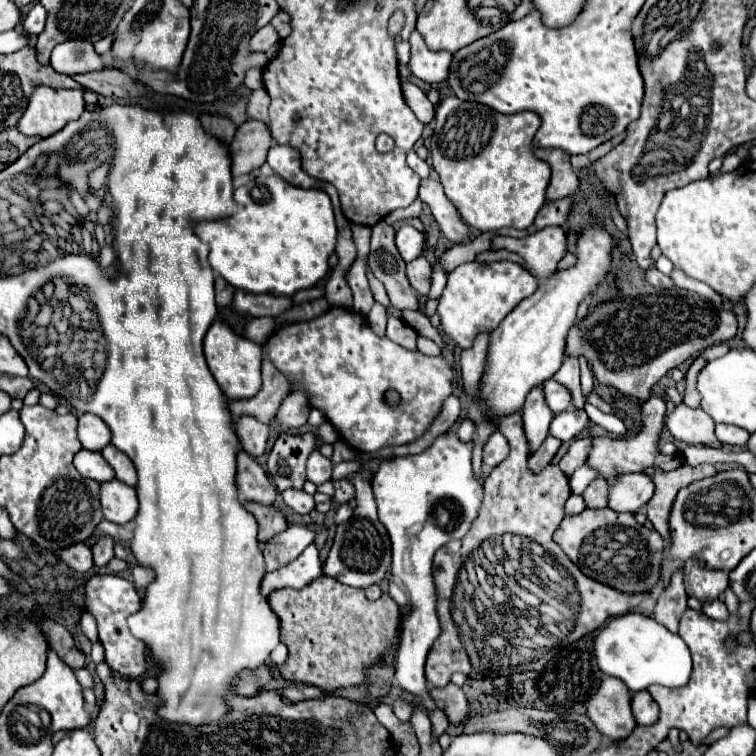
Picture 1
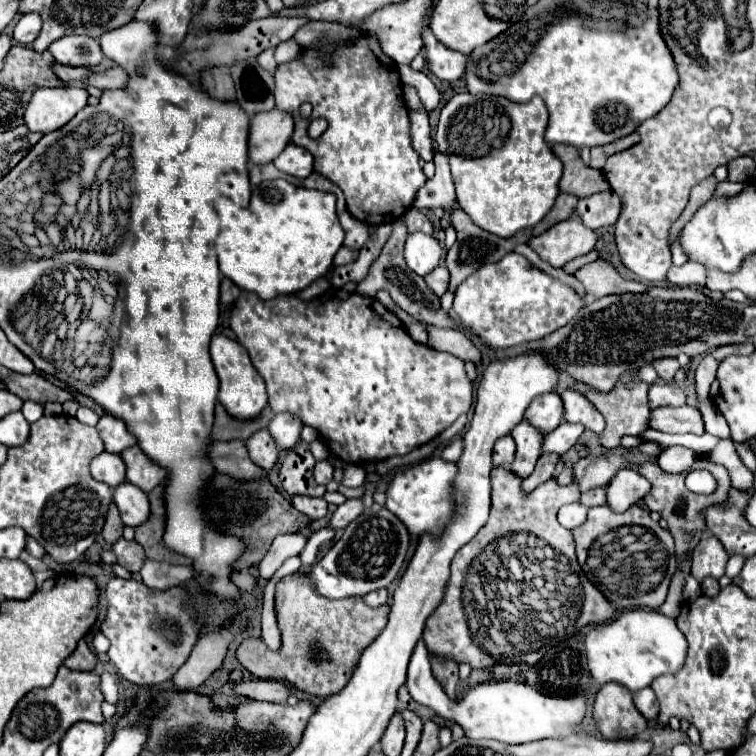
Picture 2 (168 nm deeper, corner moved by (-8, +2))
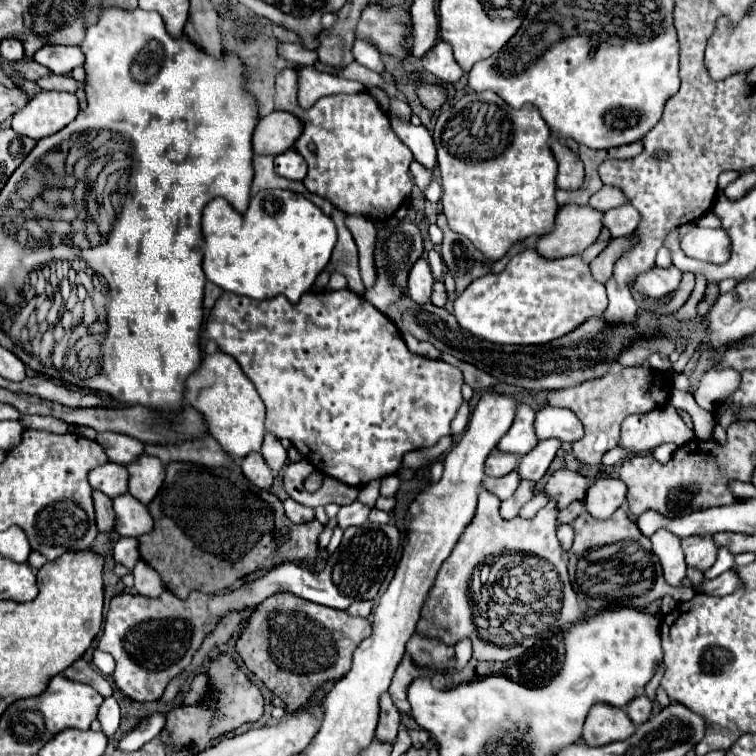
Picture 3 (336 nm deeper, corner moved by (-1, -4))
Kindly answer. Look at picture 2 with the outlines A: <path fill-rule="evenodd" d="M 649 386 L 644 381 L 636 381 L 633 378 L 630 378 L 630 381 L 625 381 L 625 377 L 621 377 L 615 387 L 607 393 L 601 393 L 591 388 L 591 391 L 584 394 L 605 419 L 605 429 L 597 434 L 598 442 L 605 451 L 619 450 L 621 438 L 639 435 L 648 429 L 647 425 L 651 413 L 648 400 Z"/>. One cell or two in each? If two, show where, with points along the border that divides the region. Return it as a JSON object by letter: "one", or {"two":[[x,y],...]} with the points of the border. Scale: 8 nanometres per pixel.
{"A":"one"}

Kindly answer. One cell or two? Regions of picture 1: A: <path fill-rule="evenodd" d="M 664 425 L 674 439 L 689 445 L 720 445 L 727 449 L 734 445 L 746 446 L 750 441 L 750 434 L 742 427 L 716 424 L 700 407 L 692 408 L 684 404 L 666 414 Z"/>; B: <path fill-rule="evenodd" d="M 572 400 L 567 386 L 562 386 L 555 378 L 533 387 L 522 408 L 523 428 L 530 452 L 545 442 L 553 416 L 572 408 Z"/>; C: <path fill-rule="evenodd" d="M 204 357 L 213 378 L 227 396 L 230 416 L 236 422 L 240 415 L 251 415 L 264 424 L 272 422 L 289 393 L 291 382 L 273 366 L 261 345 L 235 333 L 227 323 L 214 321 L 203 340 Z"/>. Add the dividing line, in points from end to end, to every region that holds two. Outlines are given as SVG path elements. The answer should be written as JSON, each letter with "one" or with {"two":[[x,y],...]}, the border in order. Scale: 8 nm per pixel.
{"A":{"two":[[716,424],[713,428],[713,433],[721,443],[727,446]]},"B":{"two":[[544,383],[541,391],[544,395],[545,405],[554,414]]},"C":{"two":[[264,354],[261,357],[261,384],[258,390],[253,396],[229,401]]}}

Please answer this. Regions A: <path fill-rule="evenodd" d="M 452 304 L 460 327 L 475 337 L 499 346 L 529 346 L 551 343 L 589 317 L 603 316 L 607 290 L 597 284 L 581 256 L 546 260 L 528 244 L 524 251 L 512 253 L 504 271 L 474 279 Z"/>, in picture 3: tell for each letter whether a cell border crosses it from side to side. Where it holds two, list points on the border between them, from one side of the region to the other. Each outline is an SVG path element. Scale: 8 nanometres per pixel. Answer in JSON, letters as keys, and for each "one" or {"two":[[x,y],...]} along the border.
{"A":"one"}

